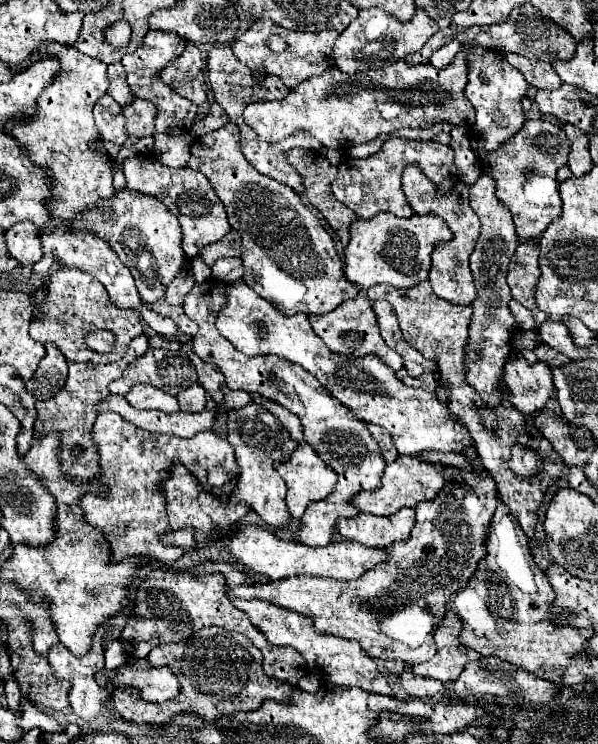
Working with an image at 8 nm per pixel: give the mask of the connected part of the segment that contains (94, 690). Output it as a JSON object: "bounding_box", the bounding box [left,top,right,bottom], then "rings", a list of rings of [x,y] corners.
{"bounding_box":[48,623,110,721],"rings":[[[104,623],[104,625],[96,631],[96,635],[94,635],[94,645],[92,645],[90,653],[86,653],[84,657],[75,657],[68,649],[60,645],[60,643],[54,645],[54,647],[50,649],[50,653],[48,653],[48,659],[50,659],[50,665],[52,665],[52,669],[54,669],[54,675],[56,675],[58,679],[66,679],[66,681],[72,683],[72,689],[70,689],[70,707],[72,707],[74,715],[76,715],[78,719],[82,719],[82,721],[94,719],[94,717],[100,713],[102,703],[110,697],[110,691],[108,691],[108,689],[102,689],[102,687],[94,681],[96,671],[98,671],[98,669],[104,669],[102,637],[106,635],[106,631],[108,631],[108,625]]]}

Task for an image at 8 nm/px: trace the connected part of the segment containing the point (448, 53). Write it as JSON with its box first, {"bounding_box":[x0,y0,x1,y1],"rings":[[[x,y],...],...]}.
{"bounding_box":[430,41,462,69],"rings":[[[450,41],[444,47],[440,47],[436,53],[432,53],[430,57],[430,65],[434,65],[436,69],[442,69],[446,65],[450,65],[450,61],[454,59],[454,55],[462,49],[462,45],[458,41]]]}

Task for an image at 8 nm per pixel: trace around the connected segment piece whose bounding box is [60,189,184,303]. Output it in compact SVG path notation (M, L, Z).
M130 189L116 191L114 197L100 201L94 209L82 211L72 223L64 221L60 225L70 231L94 233L96 237L102 237L102 241L108 241L118 259L132 271L136 289L144 303L154 303L164 297L168 283L178 275L184 263L184 253L180 247L182 229L178 219L166 209L166 205L162 205L162 201L156 201L156 197L146 197Z

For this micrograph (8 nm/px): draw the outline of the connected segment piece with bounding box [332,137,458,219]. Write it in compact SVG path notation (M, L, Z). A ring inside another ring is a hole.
M388 139L382 149L366 159L346 159L338 165L338 177L332 183L332 193L348 205L358 217L368 219L380 211L398 215L398 217L412 217L414 211L410 203L406 201L406 195L402 191L402 171L406 163L418 163L422 173L433 181L439 193L449 193L458 183L458 173L454 167L454 151L448 145L442 143L430 143L430 141L410 141L410 139Z

